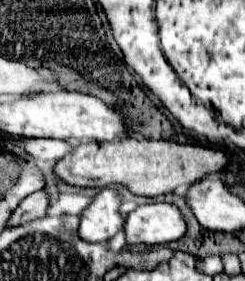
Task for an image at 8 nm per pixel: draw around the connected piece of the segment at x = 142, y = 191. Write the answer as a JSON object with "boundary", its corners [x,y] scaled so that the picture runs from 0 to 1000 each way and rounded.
{"boundary":[[[506,491],[498,505],[359,505],[318,512],[302,534],[261,555],[220,612],[245,641],[294,662],[367,662],[367,669],[433,669],[449,655],[506,655],[555,698],[661,698],[710,683],[727,662],[784,662],[800,641],[824,641],[873,612],[906,612],[931,591],[931,555],[906,534],[865,534],[792,512],[727,512],[727,505],[637,505],[588,498],[563,505],[547,491]]]}

